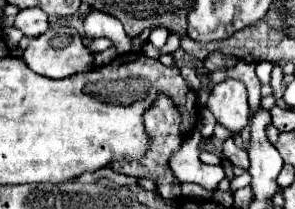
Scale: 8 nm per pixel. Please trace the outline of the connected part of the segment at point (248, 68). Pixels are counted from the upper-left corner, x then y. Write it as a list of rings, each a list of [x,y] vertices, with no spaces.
[[[240,60],[238,64],[229,69],[222,69],[210,72],[210,82],[218,84],[222,80],[235,79],[241,81],[248,91],[248,103],[253,112],[260,108],[261,102],[261,83],[255,72],[255,63],[248,63]]]

